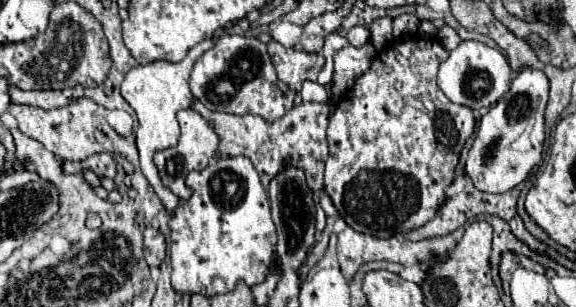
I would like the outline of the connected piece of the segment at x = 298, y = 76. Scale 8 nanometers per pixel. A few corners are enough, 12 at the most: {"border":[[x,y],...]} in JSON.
{"border":[[271,40],[269,56],[279,80],[297,90],[317,80],[325,58]]}

